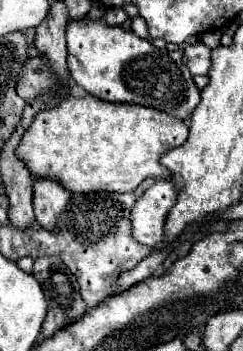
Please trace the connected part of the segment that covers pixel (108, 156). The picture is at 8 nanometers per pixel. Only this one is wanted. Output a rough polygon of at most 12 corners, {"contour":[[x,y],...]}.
{"contour":[[69,96],[17,156],[69,192],[167,180],[187,120]]}

